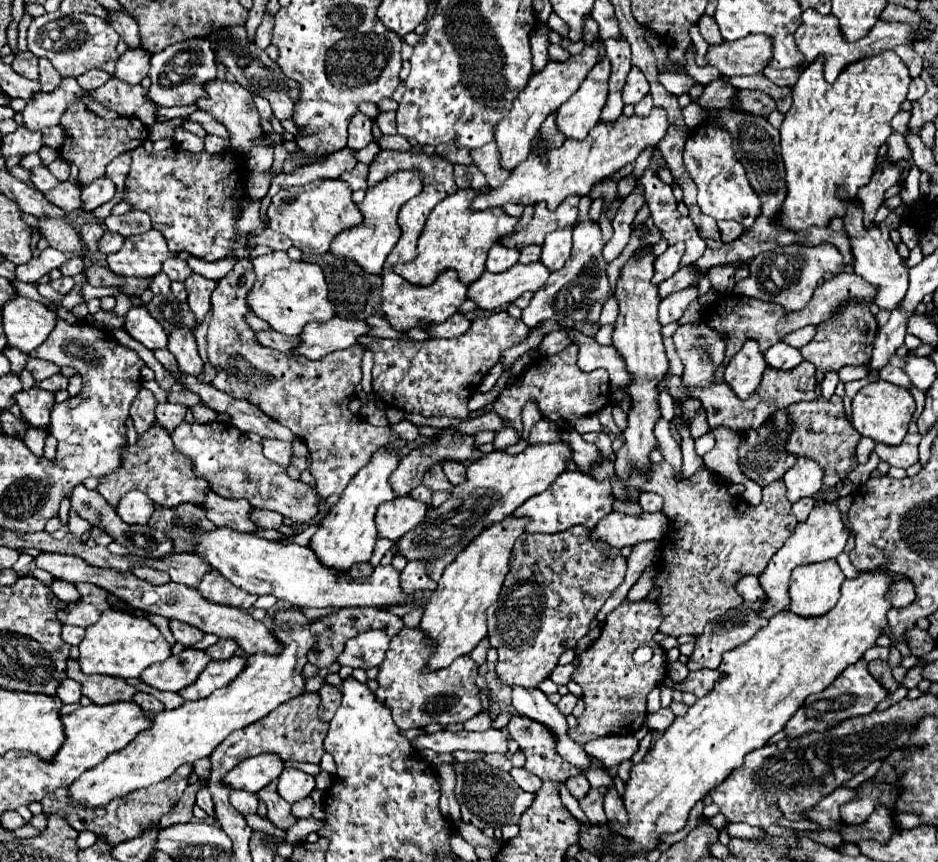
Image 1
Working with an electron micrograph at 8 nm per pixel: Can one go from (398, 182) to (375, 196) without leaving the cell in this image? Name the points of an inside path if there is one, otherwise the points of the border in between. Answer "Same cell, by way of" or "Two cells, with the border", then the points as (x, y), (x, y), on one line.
Same cell, by way of (385, 185)

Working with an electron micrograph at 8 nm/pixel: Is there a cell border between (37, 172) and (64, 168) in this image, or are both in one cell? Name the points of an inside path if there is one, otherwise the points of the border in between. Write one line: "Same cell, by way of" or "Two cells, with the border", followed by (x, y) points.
Two cells, with the border (47, 166), (47, 168), (52, 172), (52, 175), (54, 175), (54, 177), (56, 177), (56, 179), (58, 179), (58, 181), (61, 182)

